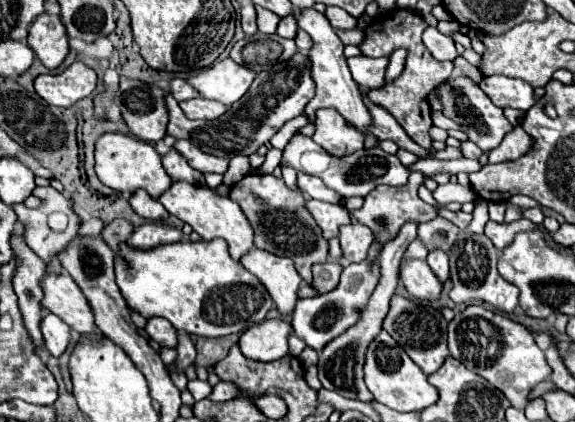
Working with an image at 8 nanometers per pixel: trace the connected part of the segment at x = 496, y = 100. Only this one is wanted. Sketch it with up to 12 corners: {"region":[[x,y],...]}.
{"region":[[484,77],[480,89],[500,109],[538,103],[526,81]]}

